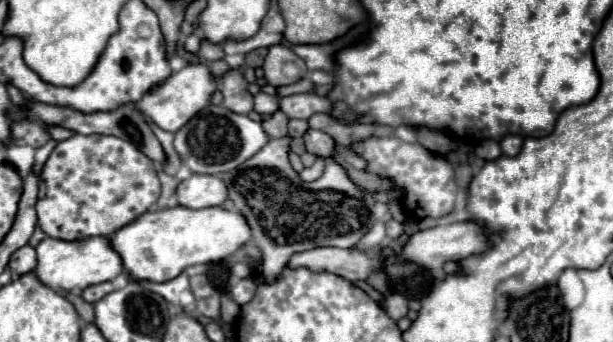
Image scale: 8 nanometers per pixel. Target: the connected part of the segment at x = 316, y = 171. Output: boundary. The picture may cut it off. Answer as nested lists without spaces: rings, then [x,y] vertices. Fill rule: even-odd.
[[[316,158],[312,168],[306,168],[300,172],[300,178],[304,182],[312,182],[312,180],[318,180],[322,176],[322,172],[324,172],[324,158]]]

